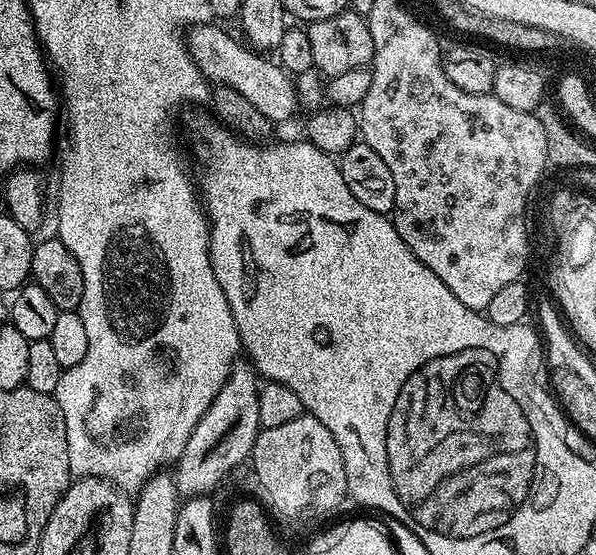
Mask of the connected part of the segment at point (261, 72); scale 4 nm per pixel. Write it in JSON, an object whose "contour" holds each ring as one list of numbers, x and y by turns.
{"contour":[[214,21,200,23,197,27,189,28,185,36,190,56,196,61,200,73,211,84,236,89,236,93,260,109,260,113,264,113,271,124,288,122,298,107,298,95,294,92,295,80,273,58,251,49,241,38,233,39,222,27,225,26]]}

